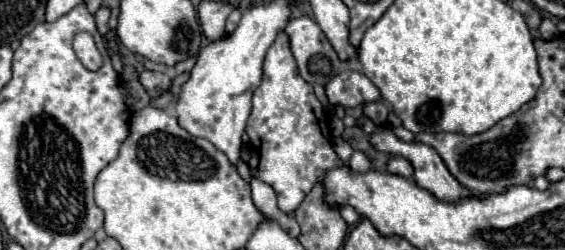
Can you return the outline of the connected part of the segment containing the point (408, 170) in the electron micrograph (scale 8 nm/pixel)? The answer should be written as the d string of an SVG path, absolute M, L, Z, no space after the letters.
M392 156L388 160L386 168L388 168L390 174L398 174L398 176L404 176L404 178L412 178L412 174L414 174L412 164L406 158L402 158L402 156Z

